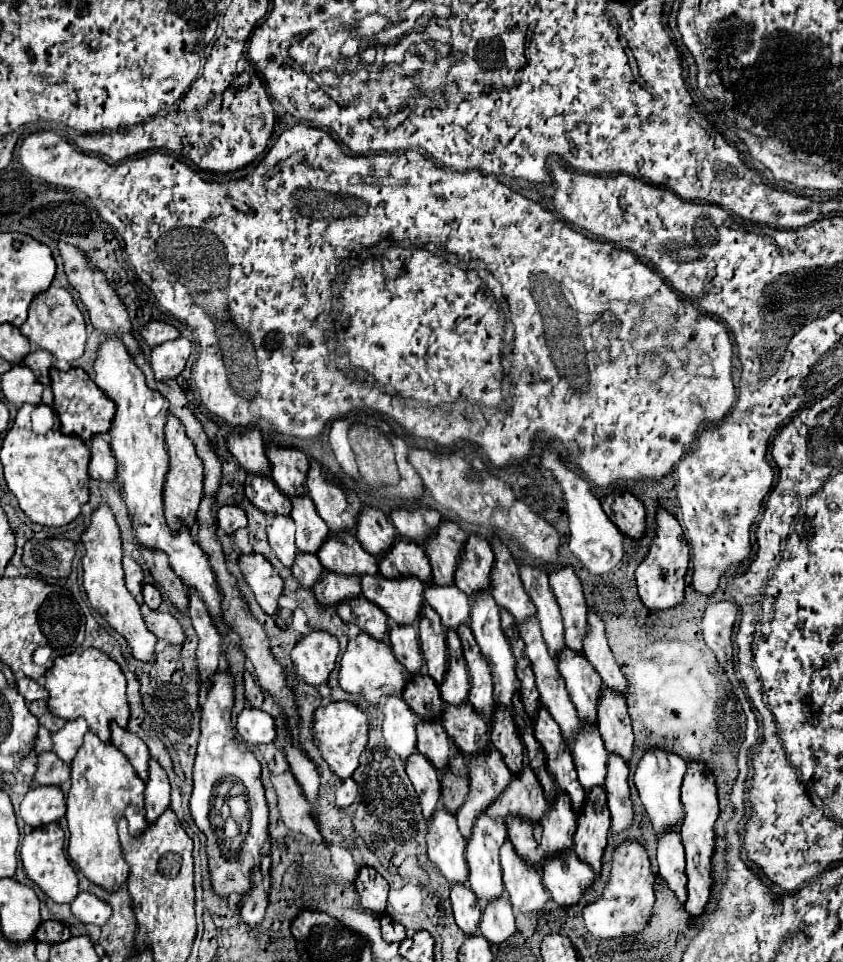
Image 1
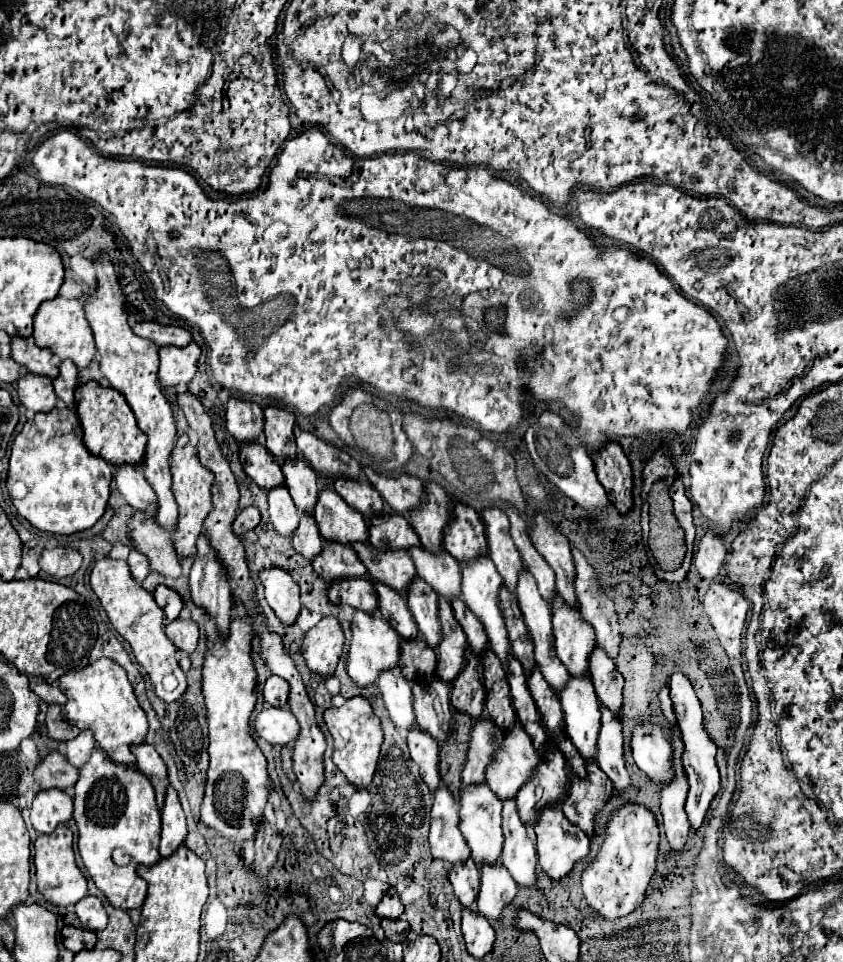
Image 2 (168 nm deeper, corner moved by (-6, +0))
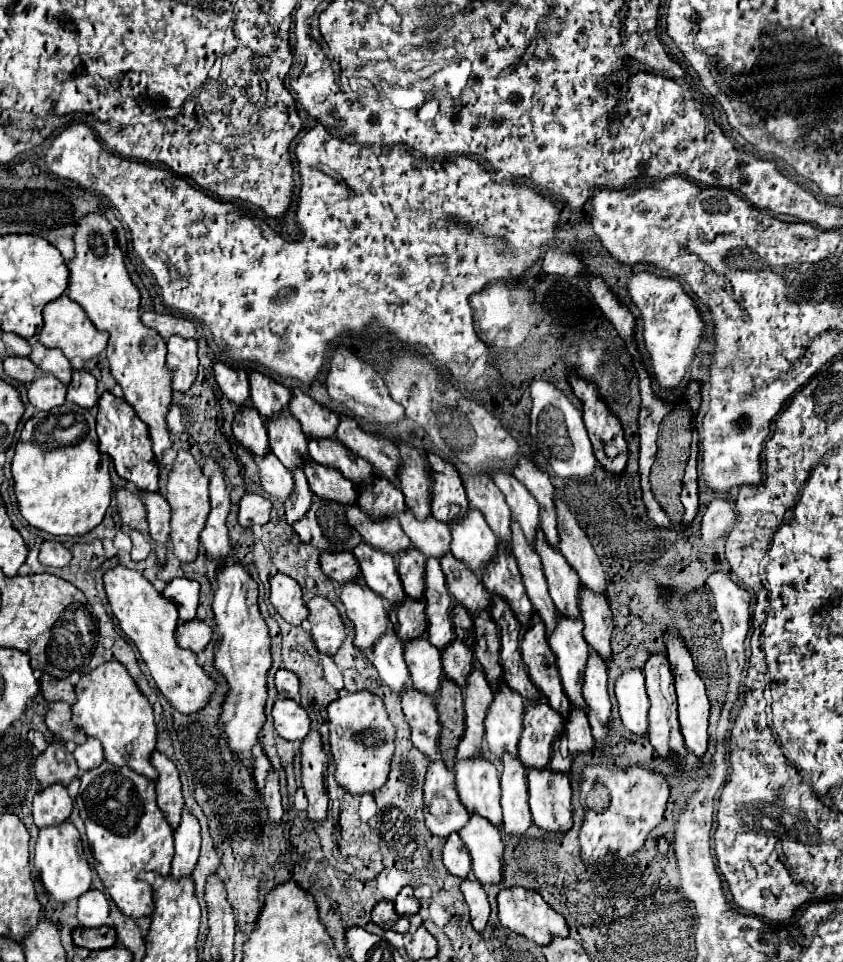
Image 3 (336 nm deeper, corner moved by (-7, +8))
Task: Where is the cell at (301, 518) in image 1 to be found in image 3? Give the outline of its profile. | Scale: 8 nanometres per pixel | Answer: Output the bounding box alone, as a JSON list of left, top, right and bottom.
[266,411,308,471]

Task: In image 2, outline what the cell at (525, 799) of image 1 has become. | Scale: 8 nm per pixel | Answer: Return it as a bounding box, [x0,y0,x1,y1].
[487,723,539,799]

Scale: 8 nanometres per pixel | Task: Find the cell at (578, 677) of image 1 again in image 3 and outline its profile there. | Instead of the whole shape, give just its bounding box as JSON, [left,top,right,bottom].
[534,527,580,619]

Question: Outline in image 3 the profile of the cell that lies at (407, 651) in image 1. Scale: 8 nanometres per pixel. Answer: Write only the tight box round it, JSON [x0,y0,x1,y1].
[352,543,404,603]

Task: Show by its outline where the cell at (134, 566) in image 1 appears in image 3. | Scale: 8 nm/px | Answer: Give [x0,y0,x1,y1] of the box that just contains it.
[130,531,152,561]

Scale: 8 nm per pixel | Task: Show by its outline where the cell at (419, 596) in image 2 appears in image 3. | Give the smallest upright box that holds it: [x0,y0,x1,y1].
[398,547,426,599]

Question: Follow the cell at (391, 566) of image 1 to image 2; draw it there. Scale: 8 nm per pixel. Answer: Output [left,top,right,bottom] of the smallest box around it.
[369,515,421,551]

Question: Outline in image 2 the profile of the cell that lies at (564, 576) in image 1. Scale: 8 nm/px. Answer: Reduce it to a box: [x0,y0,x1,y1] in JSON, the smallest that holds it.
[531,515,579,609]

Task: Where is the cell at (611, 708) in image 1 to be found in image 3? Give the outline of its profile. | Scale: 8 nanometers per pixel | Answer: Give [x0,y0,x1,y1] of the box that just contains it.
[580,585,614,661]

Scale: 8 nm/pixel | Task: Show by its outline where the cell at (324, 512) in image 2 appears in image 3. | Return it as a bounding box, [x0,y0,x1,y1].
[304,459,356,505]

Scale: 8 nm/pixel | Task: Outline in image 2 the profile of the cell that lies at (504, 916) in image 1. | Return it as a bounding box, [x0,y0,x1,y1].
[477,865,517,921]

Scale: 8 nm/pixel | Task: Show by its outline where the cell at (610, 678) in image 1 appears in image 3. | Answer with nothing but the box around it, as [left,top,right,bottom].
[554,497,606,593]

